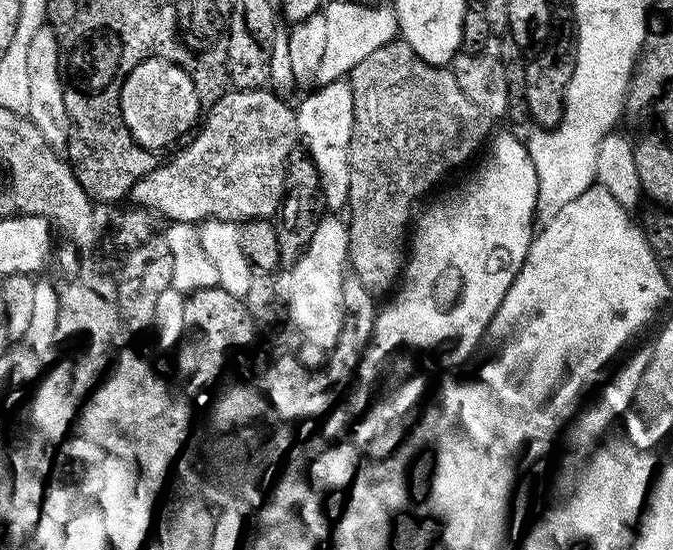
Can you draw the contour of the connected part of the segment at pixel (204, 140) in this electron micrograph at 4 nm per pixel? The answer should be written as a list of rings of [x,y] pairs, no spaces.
[[[264,88],[225,91],[223,98],[207,109],[202,120],[204,129],[195,133],[193,141],[181,147],[173,160],[160,162],[133,185],[131,203],[164,215],[165,221],[190,225],[209,218],[243,222],[275,217],[286,195],[284,169],[288,167],[288,155],[298,144],[296,108],[287,103],[287,99]]]

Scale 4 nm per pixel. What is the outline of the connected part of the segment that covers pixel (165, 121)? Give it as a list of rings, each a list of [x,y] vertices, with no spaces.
[[[159,56],[143,60],[128,74],[121,89],[120,106],[123,121],[135,142],[148,150],[157,152],[163,151],[162,148],[170,144],[175,145],[182,135],[189,133],[194,128],[192,126],[195,122],[197,125],[202,114],[202,105],[192,76],[174,60]]]

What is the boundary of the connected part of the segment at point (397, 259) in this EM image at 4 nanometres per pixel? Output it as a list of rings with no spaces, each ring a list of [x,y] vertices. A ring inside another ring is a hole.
[[[393,42],[382,46],[378,50],[374,50],[374,54],[366,54],[366,58],[362,58],[362,62],[358,62],[358,66],[352,68],[346,79],[354,98],[354,130],[352,131],[350,146],[348,147],[350,190],[348,191],[348,203],[346,205],[346,213],[348,212],[346,223],[348,225],[349,269],[353,277],[360,281],[362,286],[366,287],[368,293],[377,298],[382,298],[382,295],[386,292],[389,291],[388,293],[391,293],[395,289],[397,282],[403,275],[403,268],[408,253],[408,235],[410,225],[414,220],[414,209],[429,195],[427,192],[447,172],[452,172],[455,168],[462,167],[480,147],[482,147],[481,149],[485,147],[486,141],[490,136],[490,131],[488,132],[490,118],[485,112],[478,110],[478,106],[474,106],[474,102],[470,102],[470,98],[466,98],[466,94],[462,94],[462,90],[458,86],[458,78],[452,73],[451,67],[426,63],[422,58],[418,58],[418,54],[414,54],[414,50],[409,44],[403,42]]]

